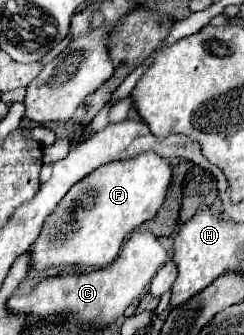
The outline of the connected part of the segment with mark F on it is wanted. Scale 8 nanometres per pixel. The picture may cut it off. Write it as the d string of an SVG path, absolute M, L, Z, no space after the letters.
M140 153L130 161L110 161L86 175L58 203L46 219L38 241L30 247L32 269L48 271L68 265L106 267L122 247L122 241L144 221L156 217L172 179L172 167L158 153Z

